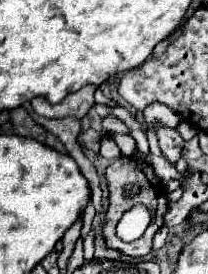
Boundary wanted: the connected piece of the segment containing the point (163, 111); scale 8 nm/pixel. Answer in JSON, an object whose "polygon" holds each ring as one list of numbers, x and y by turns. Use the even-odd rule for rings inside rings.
{"polygon":[[149,105,145,111,143,111,143,119,145,119,145,125,147,125,147,141,149,141,149,149,153,155,159,155,161,157,161,149,159,149,159,143,157,143,157,135,155,135,155,127,177,127,181,117,177,113,173,113,169,107,165,105]]}

